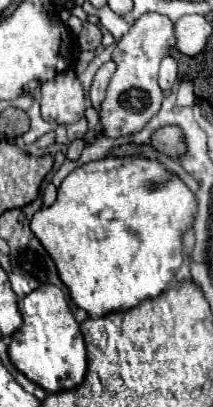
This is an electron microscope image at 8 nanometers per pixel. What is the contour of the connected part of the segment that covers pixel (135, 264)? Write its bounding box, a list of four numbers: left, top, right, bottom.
[30,156,196,318]

